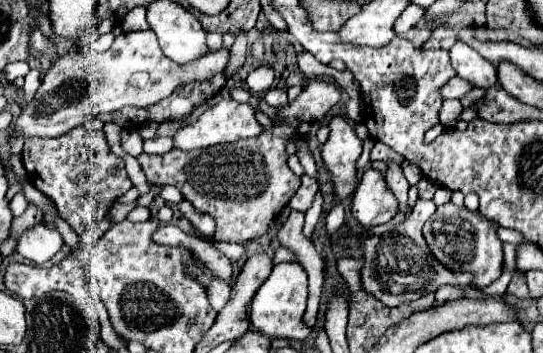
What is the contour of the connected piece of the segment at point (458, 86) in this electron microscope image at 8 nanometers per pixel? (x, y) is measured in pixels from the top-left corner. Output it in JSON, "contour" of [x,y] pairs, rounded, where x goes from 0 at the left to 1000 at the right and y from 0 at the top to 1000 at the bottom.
{"contour":[[[845,215],[831,221],[816,249],[812,249],[812,266],[816,278],[849,278],[853,266],[860,266],[864,255],[871,255],[871,238],[864,238],[864,227],[853,227]]]}

